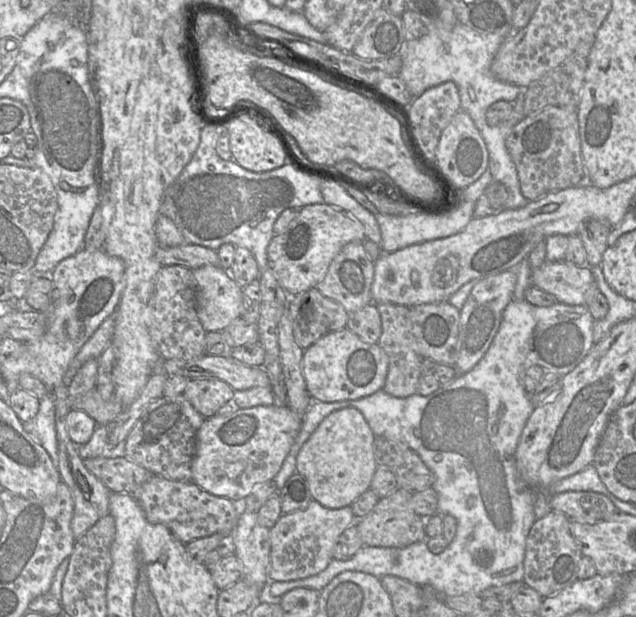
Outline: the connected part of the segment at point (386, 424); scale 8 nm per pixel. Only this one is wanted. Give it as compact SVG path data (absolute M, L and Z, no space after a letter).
M511 300L503 311L502 320L498 332L496 333L490 347L488 348L484 356L481 358L481 360L470 371L464 374L458 374L458 376L453 381L451 381L446 385L441 385L440 388L435 392L433 392L432 394L423 396L416 393L406 398L397 398L389 395L383 390L379 390L370 396L357 400L345 400L338 402L312 401L307 411L305 412L304 416L302 417L302 426L296 437L296 440L292 445L289 454L285 458L279 472L273 479L278 488L278 491L282 489L286 481L294 473L296 473L296 457L298 455L298 452L300 451L303 444L309 439L312 433L316 430L319 424L323 421L323 419L336 410L352 407L356 408L362 413L362 415L364 416L365 420L367 421L370 429L372 430L375 436L382 436L390 441L399 444L404 444L411 450L415 451L420 456L422 461L429 468L429 470L432 472L433 475L433 484L431 487L436 491L438 496L438 507L436 514L442 516L449 514L453 516L457 520L457 531L455 538L448 544L445 550L439 554L433 554L429 550L426 541L418 541L405 548L363 546L357 551L357 553L354 556L352 556L348 560L332 559L329 565L326 567L326 569L324 569L317 575L292 581L281 581L281 582L269 581L267 585L267 597L270 596L269 598L270 600L279 600L284 594L296 588L309 588L317 592L320 592L336 576L345 571L360 571L363 573L373 575L378 578L381 578L386 575L397 576L399 578L407 580L421 587L432 587L439 596L458 596L466 593L480 594L484 589L491 586L500 586L510 582L522 581L524 577L523 562L526 550L526 540L529 531L536 520L534 513L534 504L535 501L537 500L537 492L538 492L538 489L536 487L522 480L522 478L518 474L515 463L515 451L517 448L520 435L525 427L527 420L529 419L531 413L535 408L535 406L529 399L528 393L526 392L523 386L523 377L525 371L529 367L534 365L542 367L545 370L545 372L556 372L562 376L571 372L584 359L584 357L588 354L588 352L594 345L593 322L594 318L586 305L567 305L557 302L549 307L540 307L531 304L526 300L522 301Z

